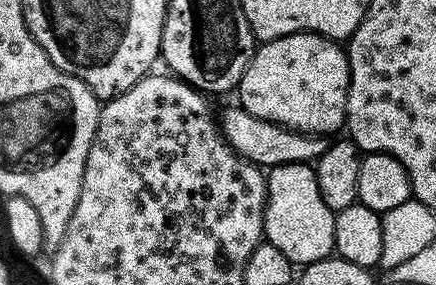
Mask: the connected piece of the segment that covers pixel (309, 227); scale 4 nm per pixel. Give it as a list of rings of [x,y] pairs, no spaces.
[[[287,163],[268,170],[263,237],[268,244],[279,247],[279,251],[283,251],[283,255],[297,267],[322,261],[334,252],[335,214],[327,203],[323,203],[323,195],[319,195],[319,183],[312,164]]]

